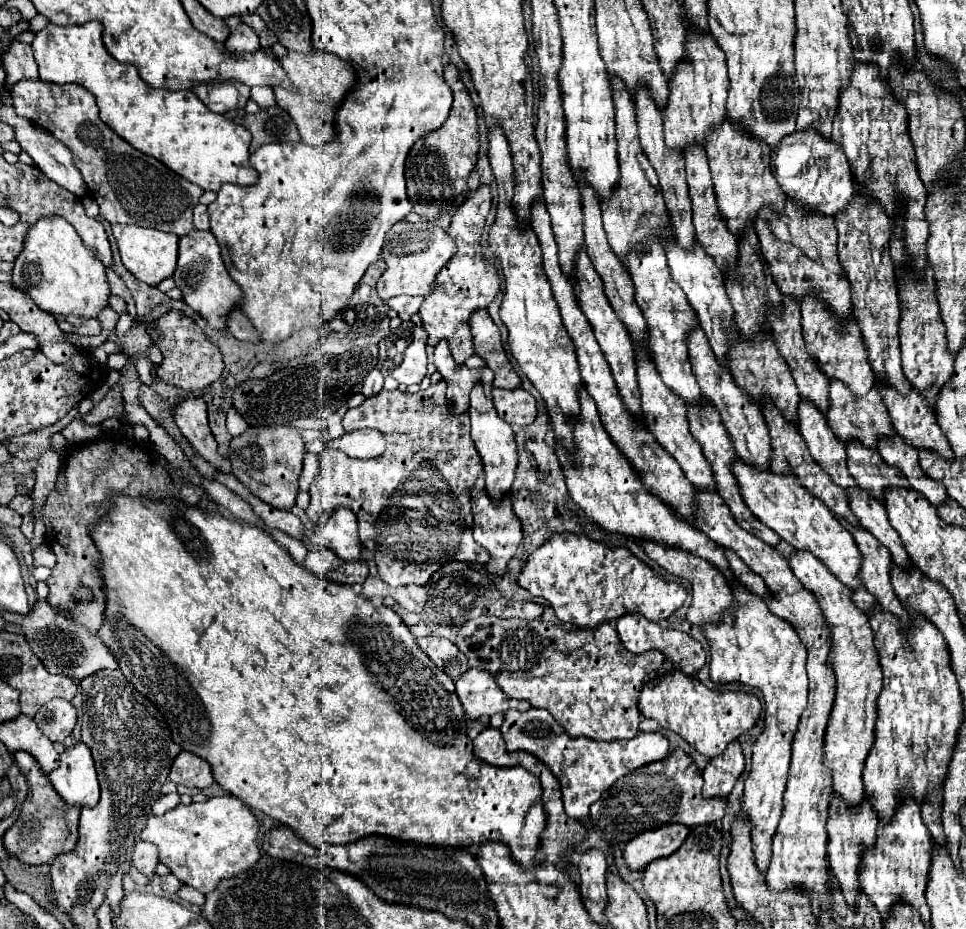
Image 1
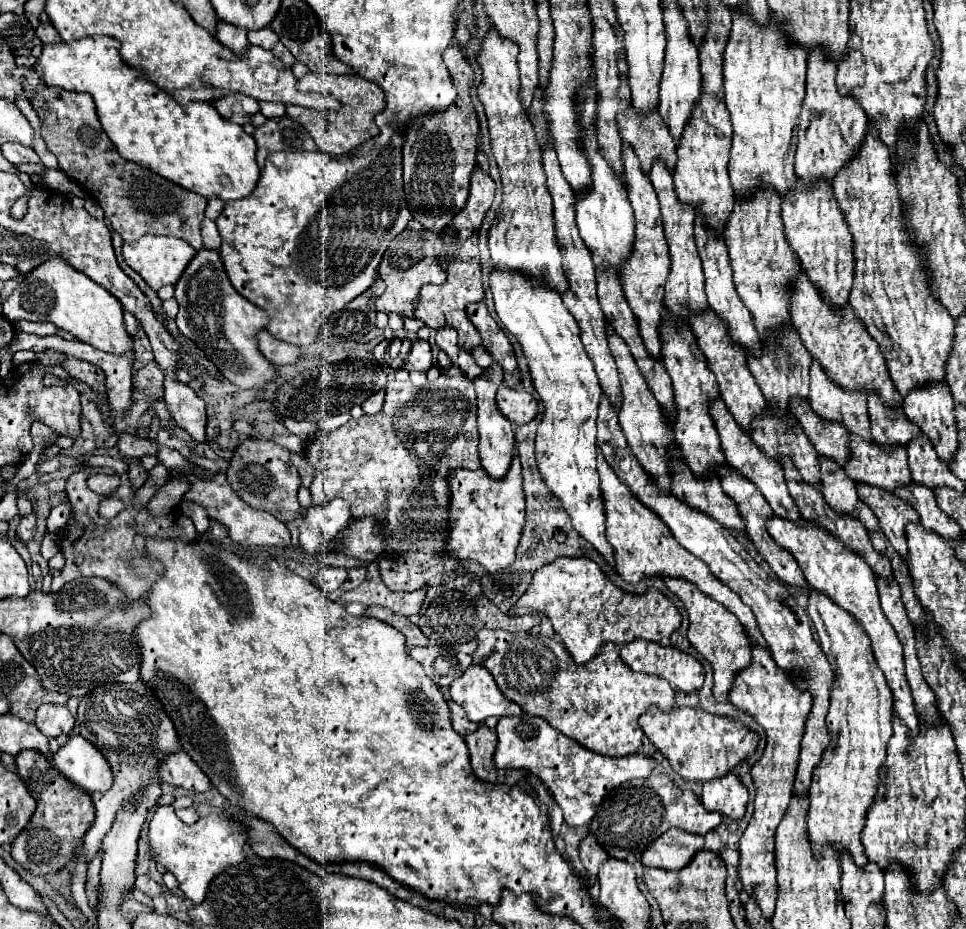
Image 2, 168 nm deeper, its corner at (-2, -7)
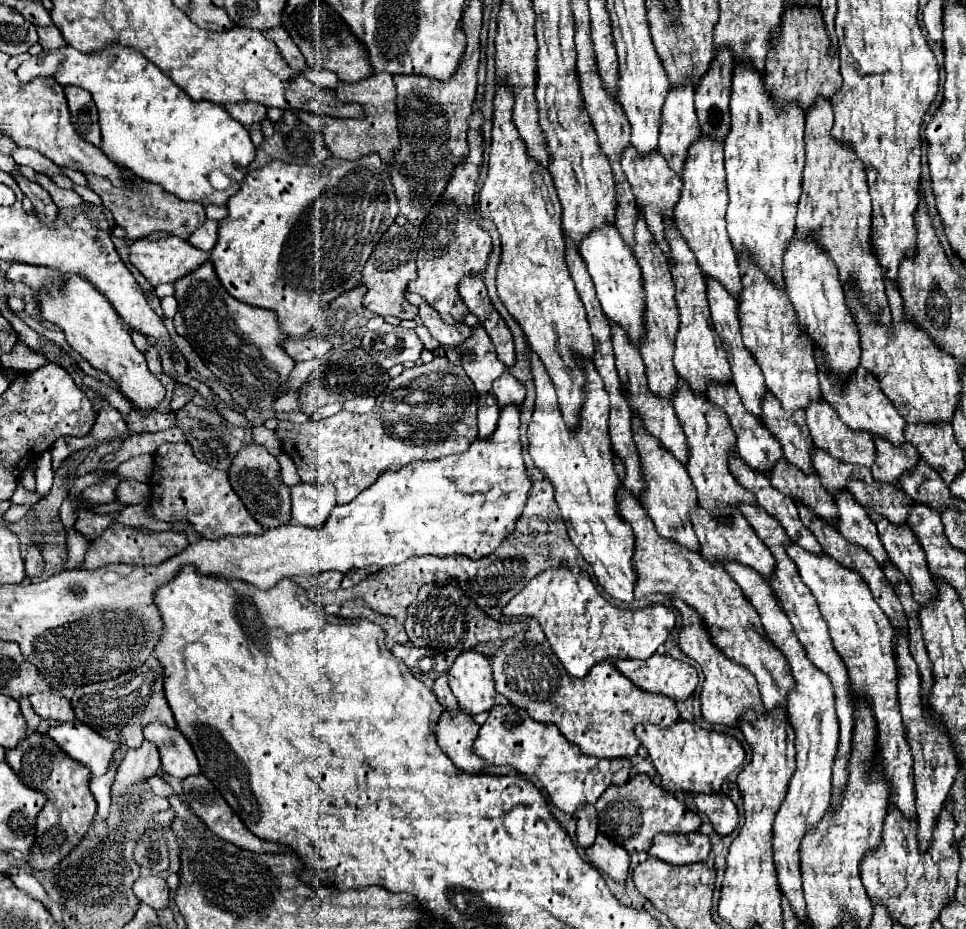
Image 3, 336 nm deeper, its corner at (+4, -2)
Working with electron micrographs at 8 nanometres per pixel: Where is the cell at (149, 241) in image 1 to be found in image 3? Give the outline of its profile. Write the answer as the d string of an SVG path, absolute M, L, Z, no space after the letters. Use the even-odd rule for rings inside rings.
M179 237L163 241L137 239L131 245L129 259L147 277L147 281L157 287L161 283L173 285L183 275L189 275L189 271L195 271L199 263L209 261L209 253L199 251Z

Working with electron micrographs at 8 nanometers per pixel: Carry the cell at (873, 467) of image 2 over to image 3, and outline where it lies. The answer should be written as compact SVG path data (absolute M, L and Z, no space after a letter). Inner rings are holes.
M851 479L847 485L851 495L859 499L859 505L871 507L877 515L883 515L893 525L907 525L907 507L911 507L907 495L899 489L899 485L887 485L873 481L871 485Z

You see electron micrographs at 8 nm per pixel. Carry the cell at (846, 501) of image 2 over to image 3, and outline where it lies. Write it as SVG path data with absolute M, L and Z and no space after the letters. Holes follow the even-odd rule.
M841 491L835 495L835 503L839 507L839 533L853 545L863 547L869 555L875 557L877 563L889 565L887 553L883 551L883 543L877 535L877 527L859 503L855 503L849 491Z

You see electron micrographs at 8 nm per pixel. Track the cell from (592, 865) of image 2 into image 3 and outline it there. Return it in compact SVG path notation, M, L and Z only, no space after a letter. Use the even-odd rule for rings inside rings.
M595 805L579 807L579 811L575 811L575 821L577 821L577 841L579 841L579 845L589 847L595 841L597 825L599 825Z

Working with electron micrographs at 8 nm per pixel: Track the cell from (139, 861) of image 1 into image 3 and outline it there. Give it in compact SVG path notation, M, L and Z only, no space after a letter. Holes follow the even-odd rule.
M151 875L151 877L141 877L133 885L133 893L141 903L147 903L155 911L165 909L169 903L169 889L163 877Z

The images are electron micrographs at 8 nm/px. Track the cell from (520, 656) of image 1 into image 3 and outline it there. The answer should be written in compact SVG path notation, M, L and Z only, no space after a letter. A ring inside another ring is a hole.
M505 641L499 653L491 657L495 687L511 705L525 709L535 721L557 725L561 735L575 743L583 755L599 759L633 757L639 749L635 739L637 723L671 727L679 721L679 711L671 699L633 687L613 663L595 665L585 679L571 679L547 645L547 641L523 641L521 645L507 645Z

